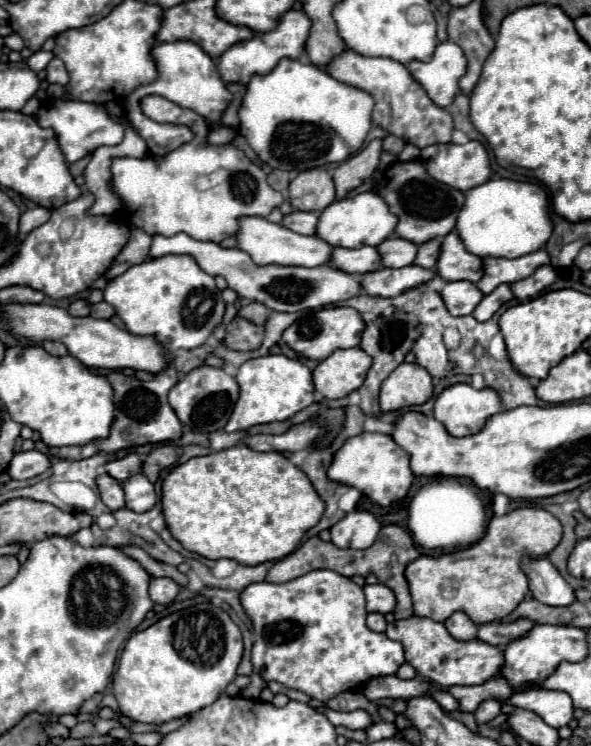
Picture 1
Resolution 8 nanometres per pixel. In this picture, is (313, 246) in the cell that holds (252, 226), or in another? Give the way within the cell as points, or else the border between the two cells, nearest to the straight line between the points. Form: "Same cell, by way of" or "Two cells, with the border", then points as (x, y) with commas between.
Same cell, by way of (283, 234)

